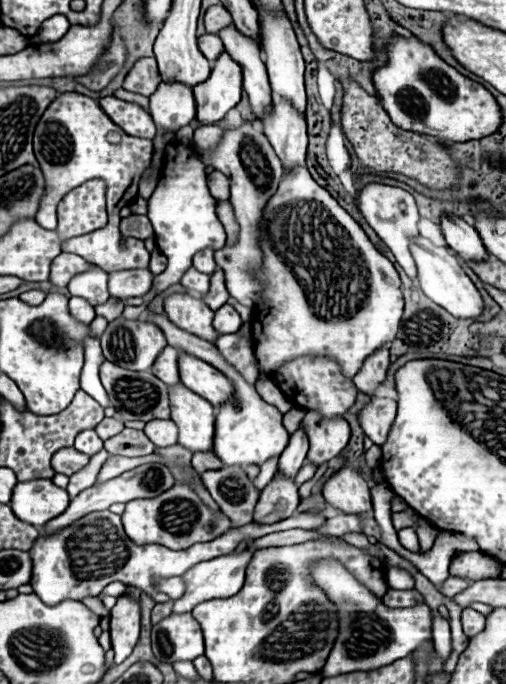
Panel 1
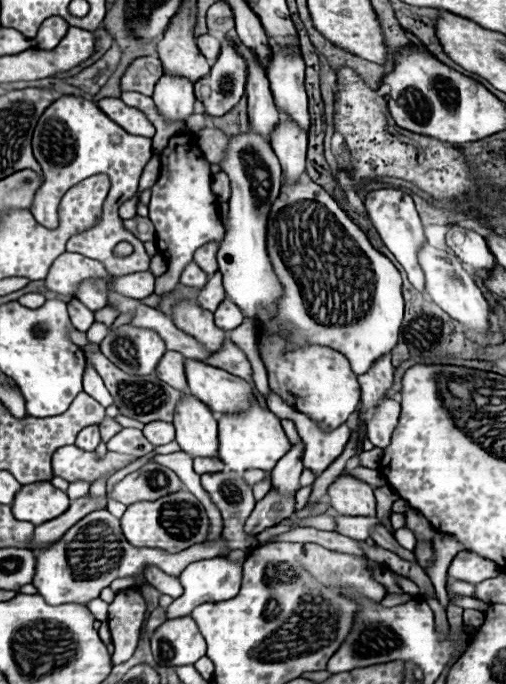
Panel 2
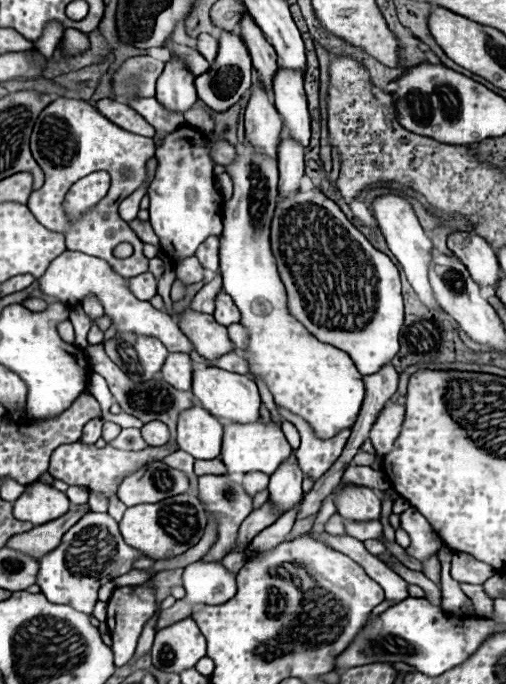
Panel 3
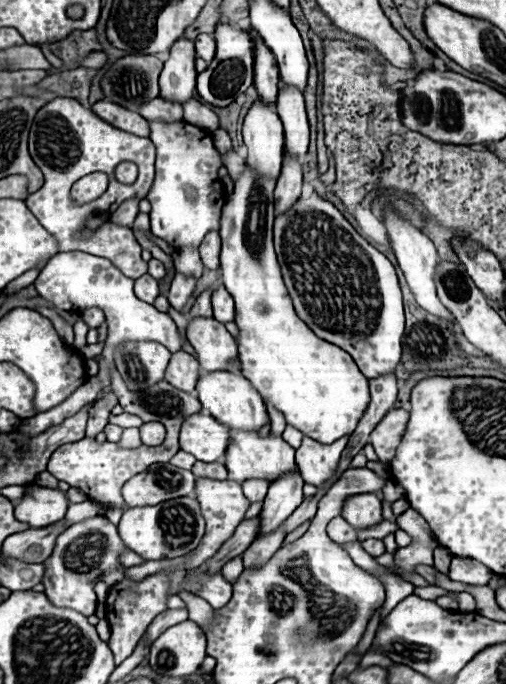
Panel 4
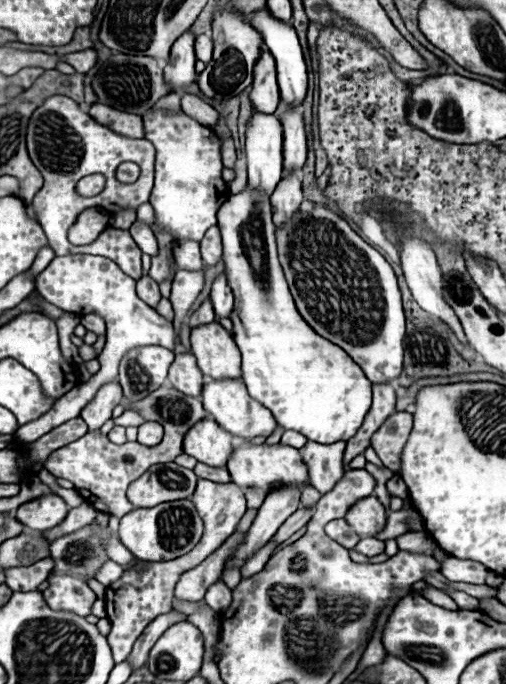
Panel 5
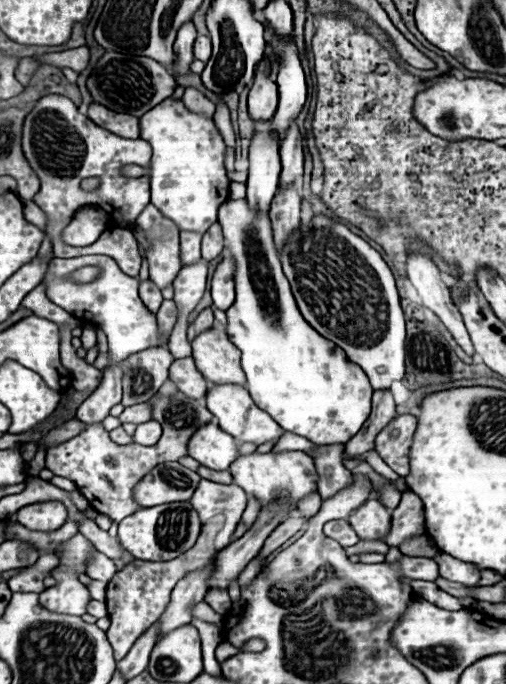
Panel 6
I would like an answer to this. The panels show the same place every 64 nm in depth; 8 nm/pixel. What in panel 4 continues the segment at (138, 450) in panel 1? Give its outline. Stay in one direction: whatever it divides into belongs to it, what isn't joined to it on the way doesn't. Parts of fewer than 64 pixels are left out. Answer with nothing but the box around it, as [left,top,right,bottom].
[118,428,142,448]

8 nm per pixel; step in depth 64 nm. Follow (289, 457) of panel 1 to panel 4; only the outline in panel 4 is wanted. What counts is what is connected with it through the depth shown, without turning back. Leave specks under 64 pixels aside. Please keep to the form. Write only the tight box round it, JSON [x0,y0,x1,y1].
[258,472,304,536]

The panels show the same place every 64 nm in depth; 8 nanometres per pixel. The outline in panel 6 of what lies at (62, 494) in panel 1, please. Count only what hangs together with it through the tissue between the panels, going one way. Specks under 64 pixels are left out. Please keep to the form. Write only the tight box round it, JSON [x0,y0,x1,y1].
[16,500,66,532]

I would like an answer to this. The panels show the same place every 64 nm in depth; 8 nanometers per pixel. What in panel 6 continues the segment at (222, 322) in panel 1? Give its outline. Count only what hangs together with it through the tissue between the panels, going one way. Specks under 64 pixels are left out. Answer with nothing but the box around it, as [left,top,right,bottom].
[212,258,234,310]

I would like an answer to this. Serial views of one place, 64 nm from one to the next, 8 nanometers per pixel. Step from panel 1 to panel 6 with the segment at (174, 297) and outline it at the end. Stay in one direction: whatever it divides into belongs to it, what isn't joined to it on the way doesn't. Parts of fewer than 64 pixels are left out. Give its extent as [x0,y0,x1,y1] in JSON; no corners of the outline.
[192,330,246,386]

